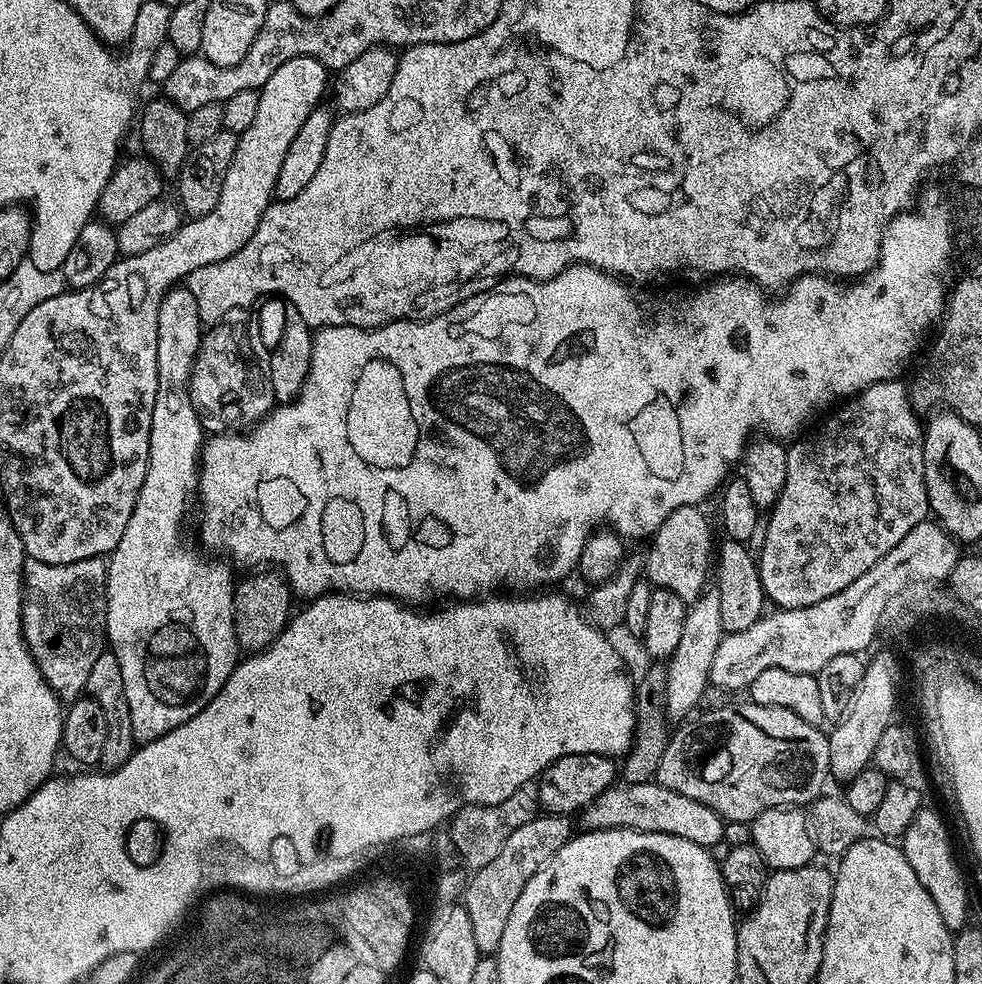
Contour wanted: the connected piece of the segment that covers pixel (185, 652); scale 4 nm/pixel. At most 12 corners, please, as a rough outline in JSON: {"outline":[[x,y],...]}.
{"outline":[[158,306],[138,502],[108,565],[134,738],[190,722],[236,643],[232,572],[184,537],[202,321]]}

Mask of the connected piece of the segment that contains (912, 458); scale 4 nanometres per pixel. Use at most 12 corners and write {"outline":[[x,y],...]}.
{"outline":[[900,378],[788,448],[762,590],[814,606],[930,509]]}

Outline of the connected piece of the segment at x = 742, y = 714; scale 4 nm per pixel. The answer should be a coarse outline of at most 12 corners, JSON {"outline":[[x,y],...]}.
{"outline":[[712,708],[669,735],[655,783],[725,821],[811,804],[825,729]]}

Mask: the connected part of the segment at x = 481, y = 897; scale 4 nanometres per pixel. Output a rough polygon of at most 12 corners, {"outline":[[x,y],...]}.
{"outline":[[537,814],[471,873],[462,899],[481,956],[502,946],[526,882],[574,829]]}

